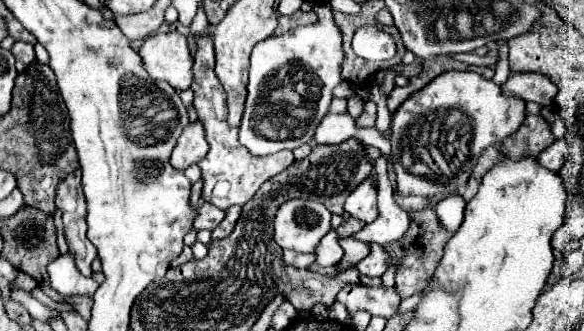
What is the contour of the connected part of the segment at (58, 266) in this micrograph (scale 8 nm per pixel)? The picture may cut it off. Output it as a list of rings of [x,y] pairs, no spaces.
[[[69,253],[57,257],[53,263],[49,263],[47,273],[49,273],[51,289],[61,293],[63,297],[71,297],[71,295],[91,297],[95,293],[95,289],[99,287],[95,279],[89,279],[79,273],[79,269],[75,267],[75,259]]]

